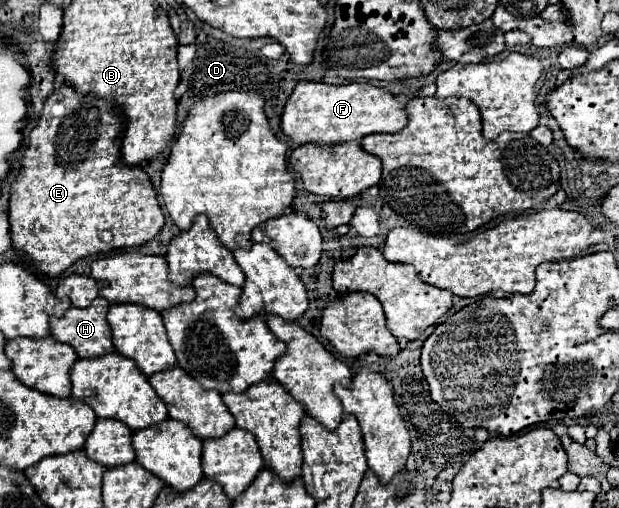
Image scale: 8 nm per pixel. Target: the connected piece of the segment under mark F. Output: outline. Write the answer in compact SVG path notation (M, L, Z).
M299 81L281 115L281 131L297 145L339 145L359 141L371 133L397 133L405 127L405 123L405 105L397 103L389 91L369 83L327 85Z

